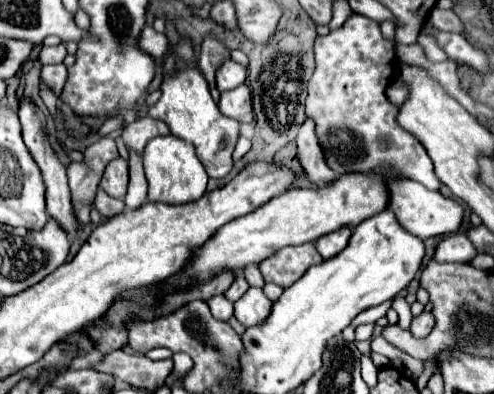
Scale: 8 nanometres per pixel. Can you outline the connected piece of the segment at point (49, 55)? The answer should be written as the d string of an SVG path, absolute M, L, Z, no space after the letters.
M63 44L59 46L43 46L41 54L39 54L39 62L41 64L59 64L63 62L63 58L67 56L67 50Z

